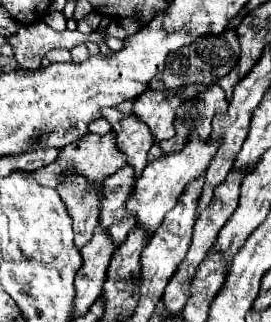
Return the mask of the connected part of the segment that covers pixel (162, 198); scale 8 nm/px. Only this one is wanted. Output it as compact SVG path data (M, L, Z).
M193 133L191 139L189 139L189 143L181 151L163 155L161 159L155 159L151 163L147 163L143 175L137 179L133 191L129 193L129 199L125 203L125 207L129 211L133 211L133 215L137 219L137 227L147 237L151 237L157 231L157 227L161 227L165 215L177 205L177 199L183 195L185 187L193 179L197 179L197 177L201 177L205 173L205 169L211 163L211 157L215 155L215 151L217 151L217 143L209 145L207 141L197 139L197 135Z

